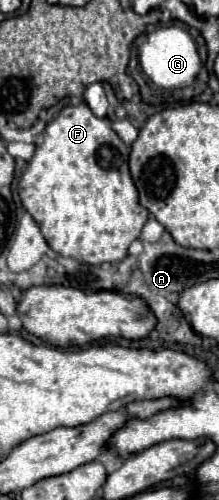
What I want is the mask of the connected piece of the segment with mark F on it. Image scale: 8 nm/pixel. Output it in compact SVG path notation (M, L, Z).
M86 102L66 106L46 126L44 138L36 146L34 156L22 174L20 198L56 254L80 260L84 264L118 262L128 256L130 242L140 236L142 226L150 216L150 212L138 202L138 190L128 170L128 154L130 146L126 146L112 130L110 120L94 116Z

